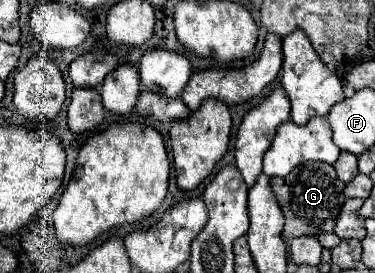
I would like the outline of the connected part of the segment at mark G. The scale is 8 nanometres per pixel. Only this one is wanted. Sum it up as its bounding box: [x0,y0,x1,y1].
[271,161,345,239]

